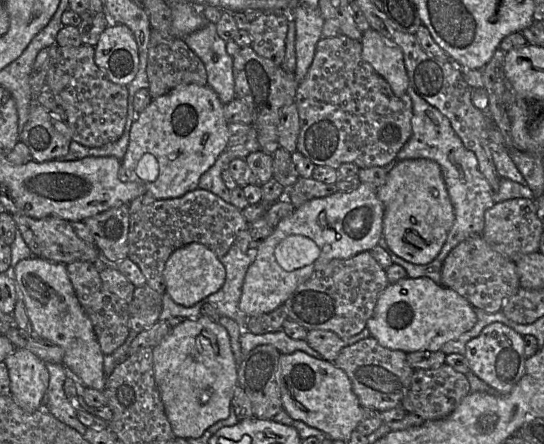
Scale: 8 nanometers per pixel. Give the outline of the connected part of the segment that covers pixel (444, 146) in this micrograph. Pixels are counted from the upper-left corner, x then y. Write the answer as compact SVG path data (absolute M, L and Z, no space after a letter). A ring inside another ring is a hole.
M409 85L406 94L410 97L413 108L412 135L404 147L398 152L395 157L395 162L397 164L406 159L429 159L437 162L441 167L447 191L454 208L455 221L440 253L428 264L413 264L402 259L391 250L383 236L378 244L388 252L393 263L402 266L406 270L408 277L428 277L436 283L441 284L441 270L445 258L463 240L472 235L483 233L485 212L495 202L492 198L492 190L488 184L488 180L479 169L476 155L465 148L461 139L452 128L449 119L438 109L418 96Z

